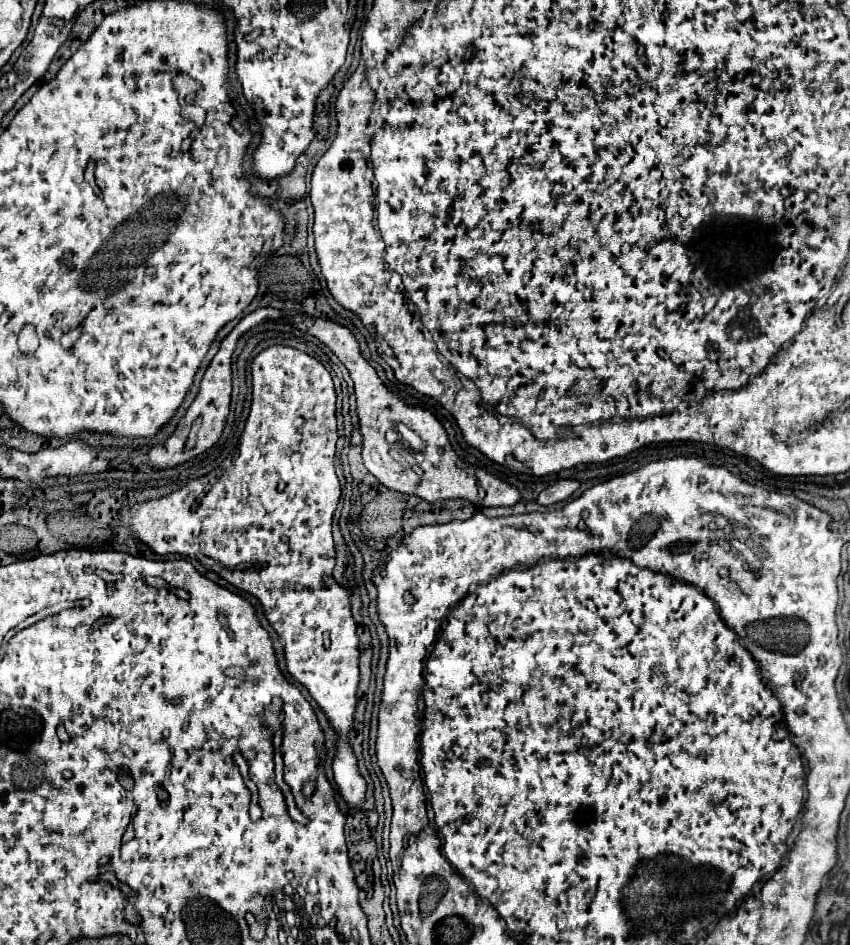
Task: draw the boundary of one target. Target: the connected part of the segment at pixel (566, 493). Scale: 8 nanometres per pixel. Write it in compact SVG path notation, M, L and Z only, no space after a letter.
M574 479L556 481L554 485L546 487L546 489L538 495L538 503L540 503L540 505L554 505L554 503L566 501L576 489L578 489L578 481L574 481Z

